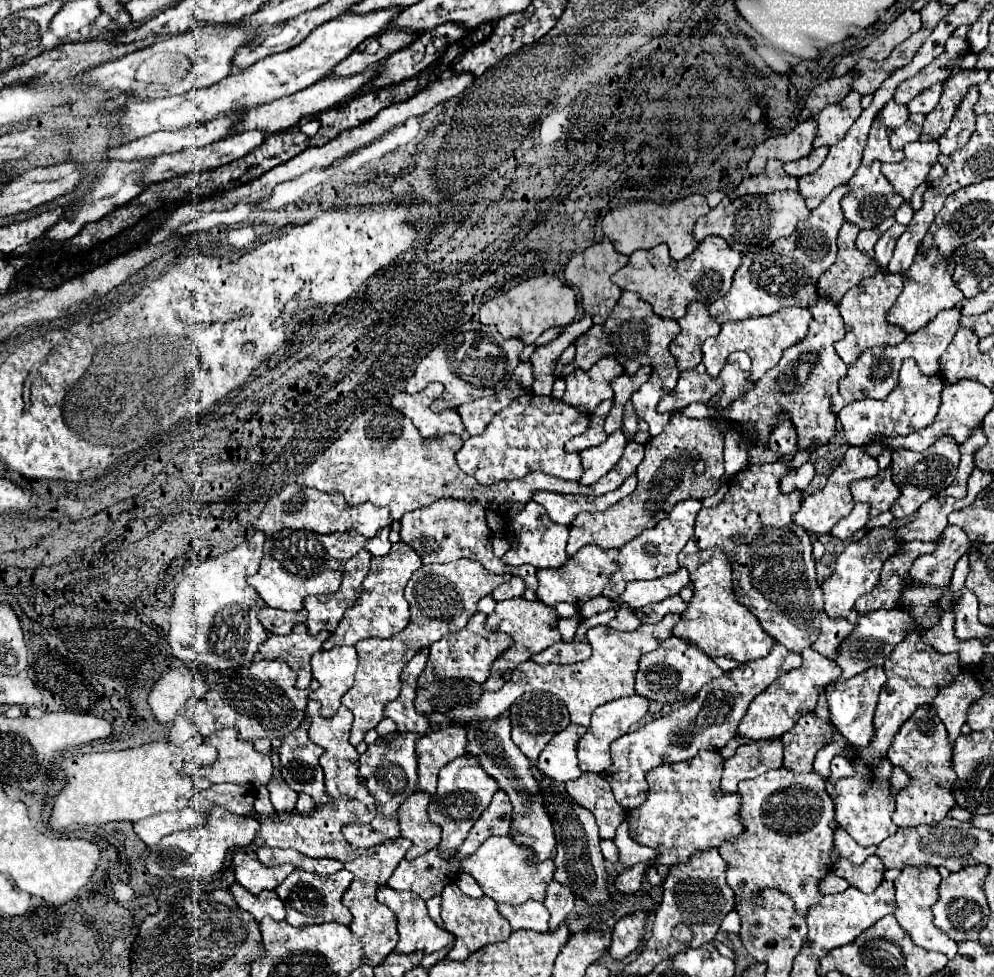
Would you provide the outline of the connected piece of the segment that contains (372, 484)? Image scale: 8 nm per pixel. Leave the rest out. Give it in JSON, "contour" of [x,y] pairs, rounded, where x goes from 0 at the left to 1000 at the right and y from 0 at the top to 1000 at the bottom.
{"contour":[[[378,416],[372,418],[368,422],[364,422],[352,436],[350,440],[330,459],[324,463],[324,467],[320,467],[304,485],[306,489],[306,497],[324,502],[324,504],[342,504],[350,518],[362,518],[366,514],[374,514],[378,518],[390,518],[392,526],[396,532],[402,532],[408,524],[419,522],[423,518],[431,518],[443,510],[465,510],[471,514],[481,514],[485,516],[489,522],[501,526],[507,532],[513,532],[515,528],[519,528],[535,510],[535,506],[539,502],[553,502],[553,504],[563,504],[563,506],[588,506],[588,508],[604,508],[610,504],[620,502],[646,473],[648,469],[648,456],[642,452],[632,452],[632,456],[628,459],[628,465],[624,469],[624,473],[618,477],[618,481],[614,481],[608,489],[604,489],[602,493],[594,495],[594,497],[586,497],[584,493],[571,493],[571,491],[563,491],[563,489],[555,489],[547,483],[535,483],[523,491],[503,491],[499,495],[483,495],[479,493],[479,489],[467,485],[461,475],[459,475],[459,463],[465,459],[465,448],[461,444],[443,444],[437,448],[425,448],[423,442],[414,436],[414,432],[410,432],[410,428],[406,428],[398,418],[394,416]]]}

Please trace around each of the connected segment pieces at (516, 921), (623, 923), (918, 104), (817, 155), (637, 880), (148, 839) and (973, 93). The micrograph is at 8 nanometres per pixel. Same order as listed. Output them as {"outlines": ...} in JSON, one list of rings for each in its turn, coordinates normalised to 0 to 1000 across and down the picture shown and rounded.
{"outlines":[[[[531,921],[523,927],[501,927],[503,936],[513,944],[515,952],[551,954],[551,929],[545,923]]],[[[642,931],[620,944],[616,954],[616,966],[612,972],[618,983],[628,983],[644,968],[644,964],[650,958],[650,940],[652,940],[652,933]]],[[[944,84],[942,88],[936,88],[936,90],[932,90],[930,94],[926,94],[926,96],[913,106],[915,117],[922,117],[922,115],[934,117],[934,115],[938,115],[940,108],[944,106],[944,102],[946,102],[948,90],[950,90],[950,84]]],[[[819,151],[813,160],[801,164],[801,166],[793,166],[789,168],[789,174],[793,180],[801,180],[801,182],[807,182],[811,178],[817,178],[819,174],[823,174],[827,170],[827,166],[831,164],[831,158],[833,158],[833,151]]],[[[648,884],[636,886],[620,899],[618,907],[622,909],[622,913],[642,913],[644,907],[646,907],[646,901],[648,901],[648,893],[650,893]]],[[[155,833],[135,843],[135,852],[145,860],[147,866],[157,866],[165,856],[181,850],[177,833]]],[[[976,88],[974,92],[974,98],[970,100],[970,104],[964,108],[958,125],[956,125],[956,131],[946,139],[944,147],[946,147],[946,154],[950,158],[958,158],[962,154],[966,154],[974,141],[978,139],[978,133],[980,133],[980,104],[984,102],[984,88]]]]}

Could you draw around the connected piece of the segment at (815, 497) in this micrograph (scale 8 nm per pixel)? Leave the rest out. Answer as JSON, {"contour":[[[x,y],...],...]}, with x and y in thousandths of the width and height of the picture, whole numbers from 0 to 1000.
{"contour":[[[855,456],[853,463],[851,463],[851,467],[849,467],[849,471],[845,473],[845,477],[833,489],[833,495],[827,502],[823,502],[823,504],[819,504],[819,506],[815,506],[815,508],[809,510],[807,520],[797,528],[797,534],[803,536],[803,538],[807,538],[815,547],[833,547],[861,518],[861,514],[857,510],[857,504],[855,504],[857,491],[879,489],[883,485],[883,481],[885,481],[883,479],[883,473],[877,467],[873,467],[867,461],[867,456]]]}

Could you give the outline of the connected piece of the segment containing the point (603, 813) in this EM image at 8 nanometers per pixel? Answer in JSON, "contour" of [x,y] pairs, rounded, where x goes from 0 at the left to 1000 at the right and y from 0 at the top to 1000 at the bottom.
{"contour":[[[588,790],[581,798],[569,800],[571,813],[588,827],[592,827],[604,847],[604,858],[618,858],[622,843],[628,839],[630,829],[620,821],[612,800],[598,790]]]}

